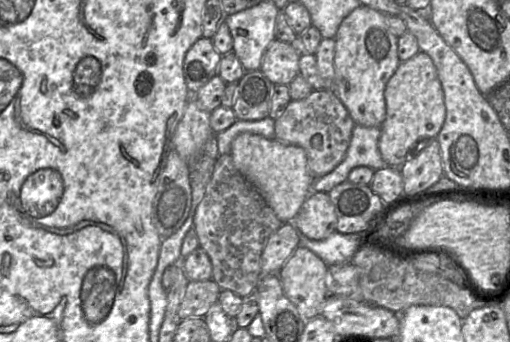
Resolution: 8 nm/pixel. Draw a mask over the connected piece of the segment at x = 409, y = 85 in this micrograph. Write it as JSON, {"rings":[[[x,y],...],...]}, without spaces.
{"rings":[[[419,51],[406,61],[400,62],[385,88],[386,118],[380,127],[379,151],[387,166],[400,168],[415,148],[422,150],[428,139],[437,138],[446,118],[444,93],[436,67],[431,57]]]}

